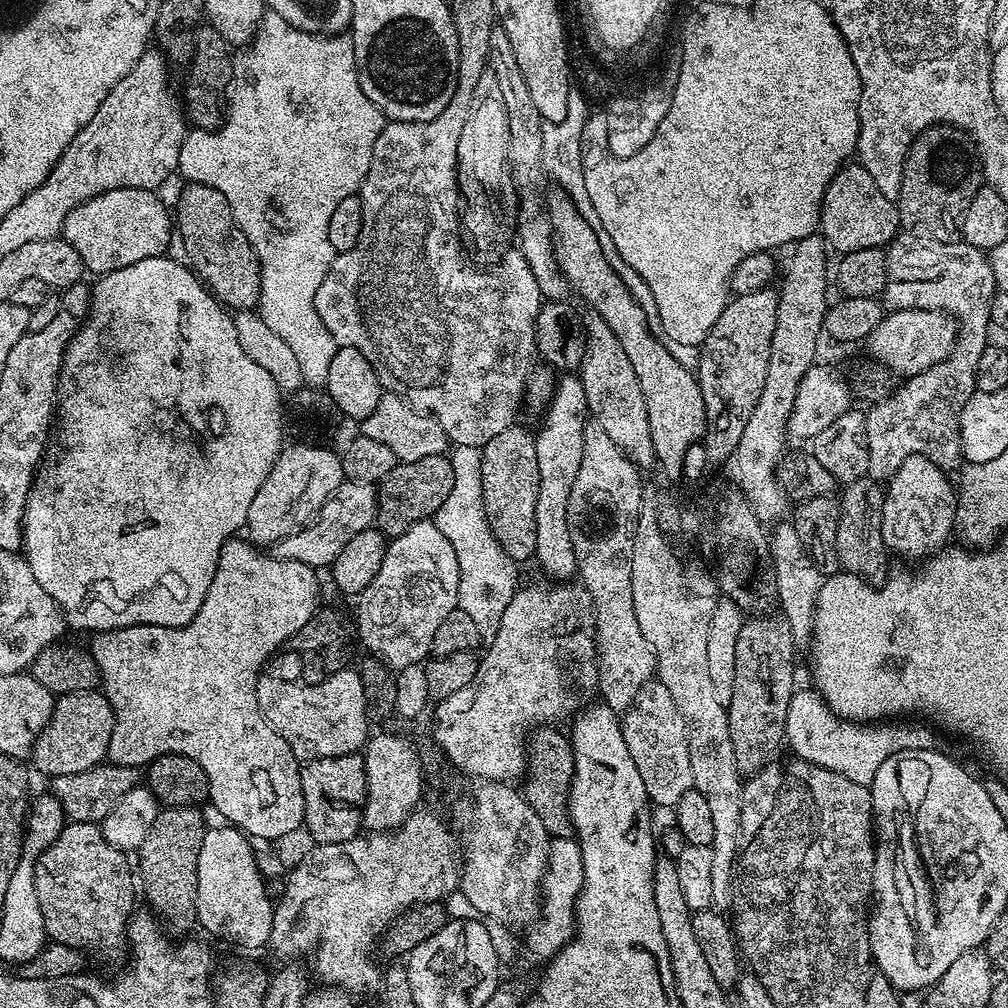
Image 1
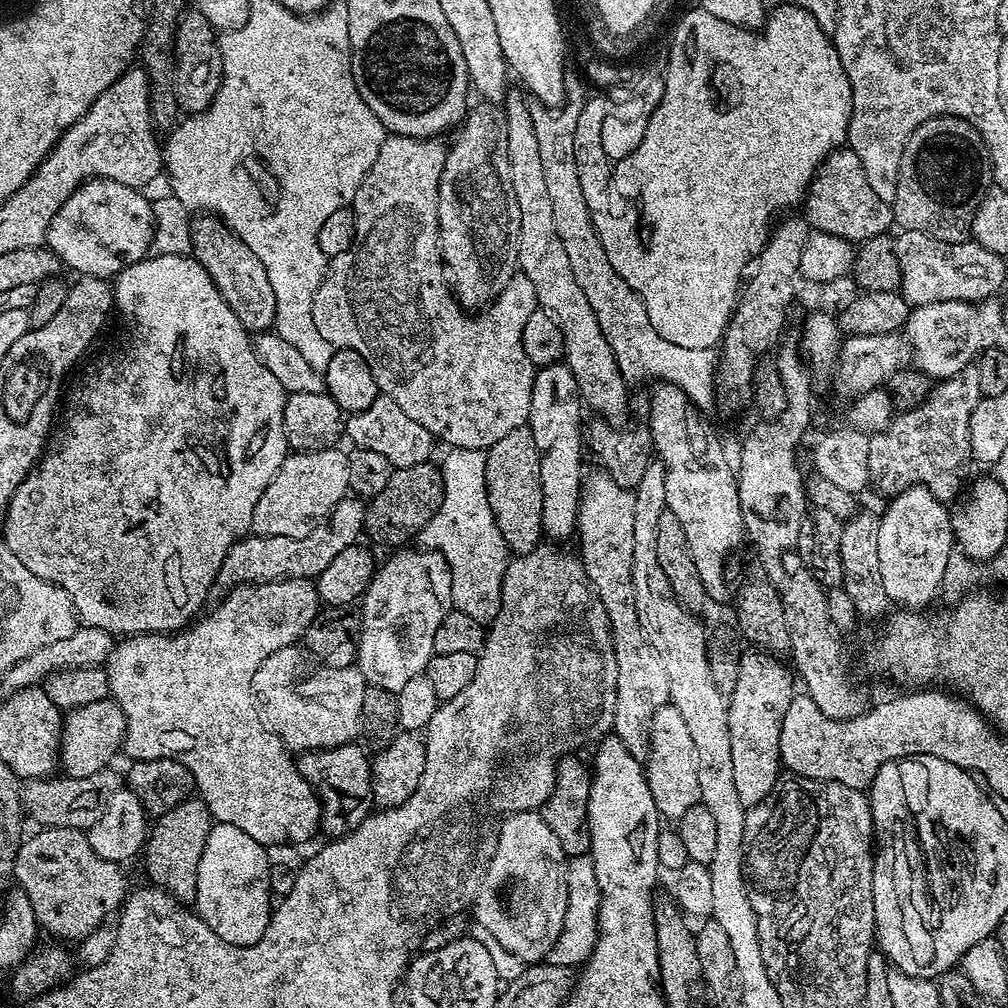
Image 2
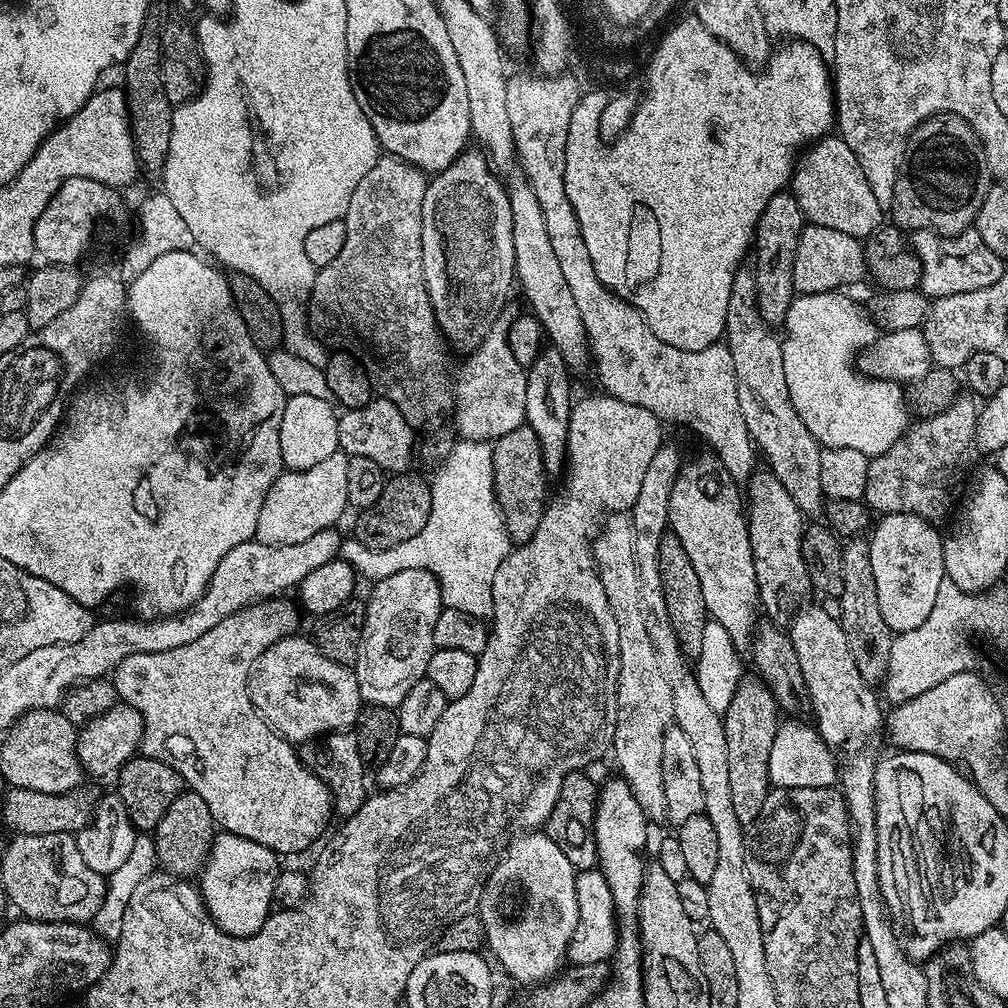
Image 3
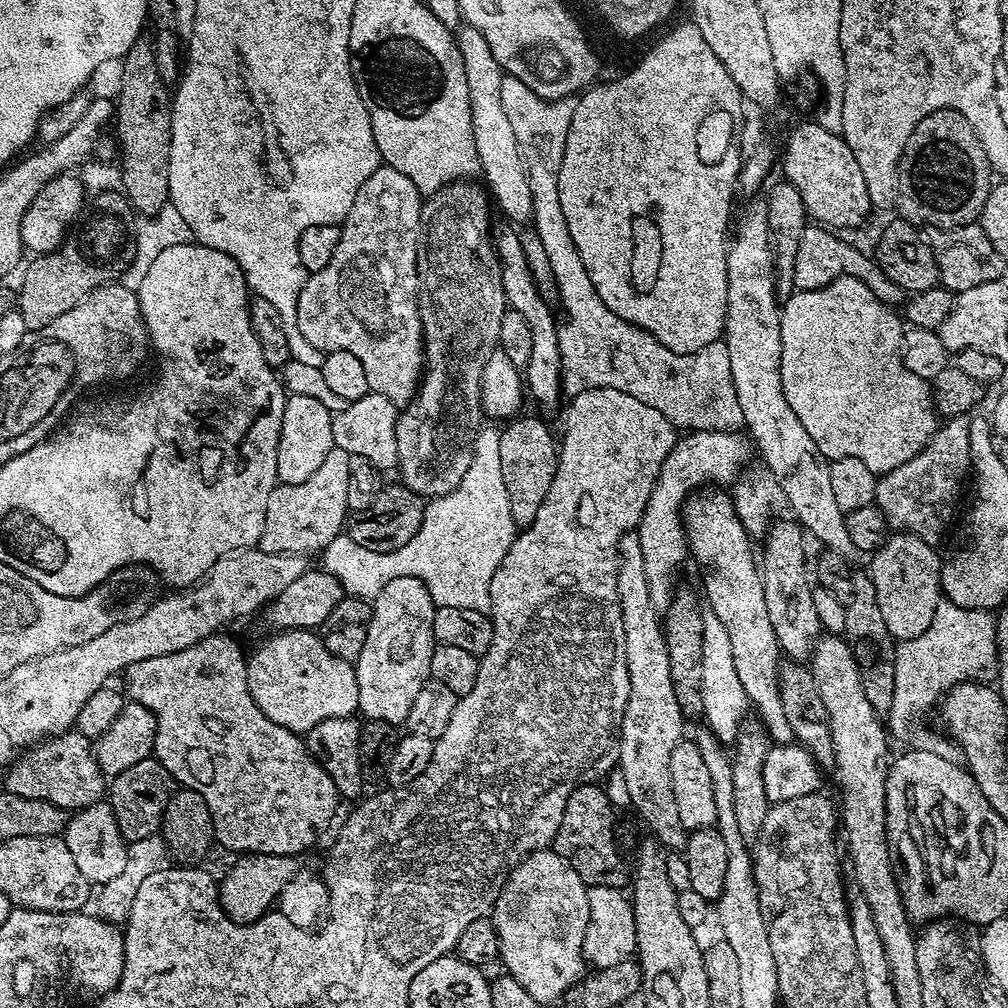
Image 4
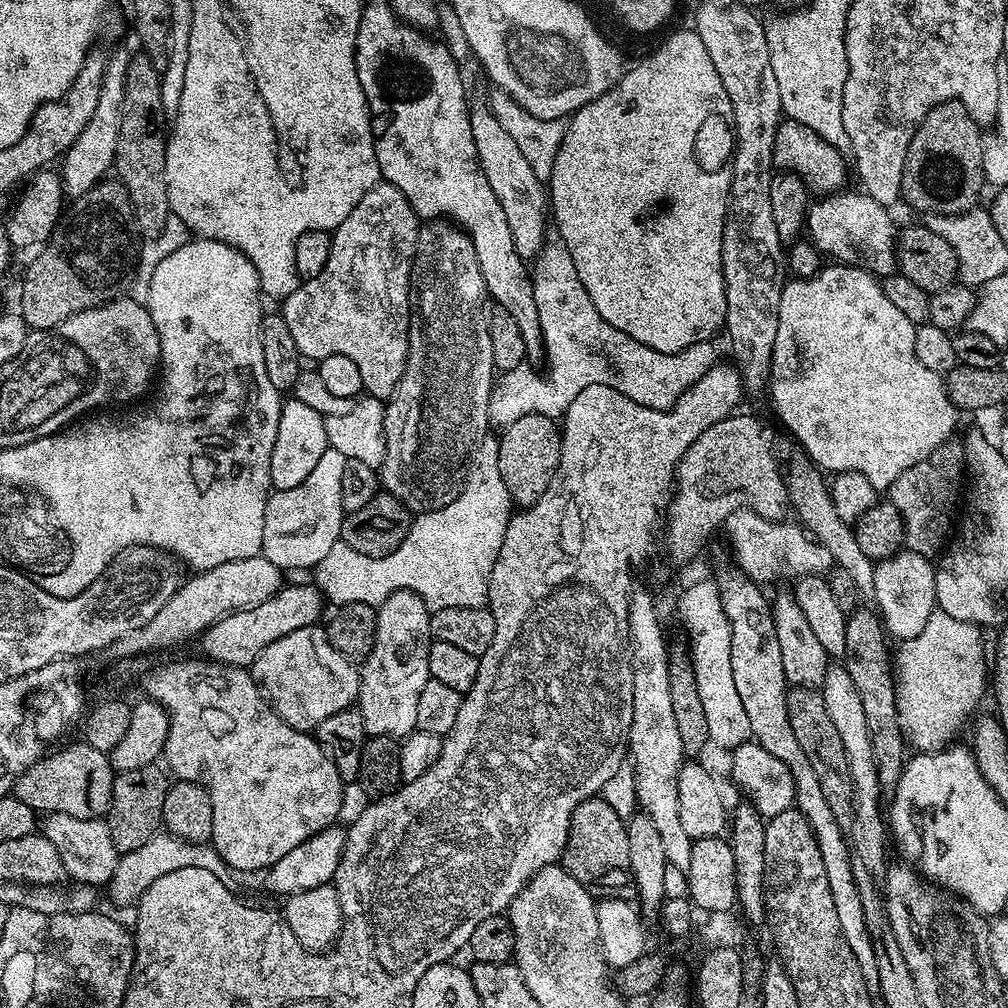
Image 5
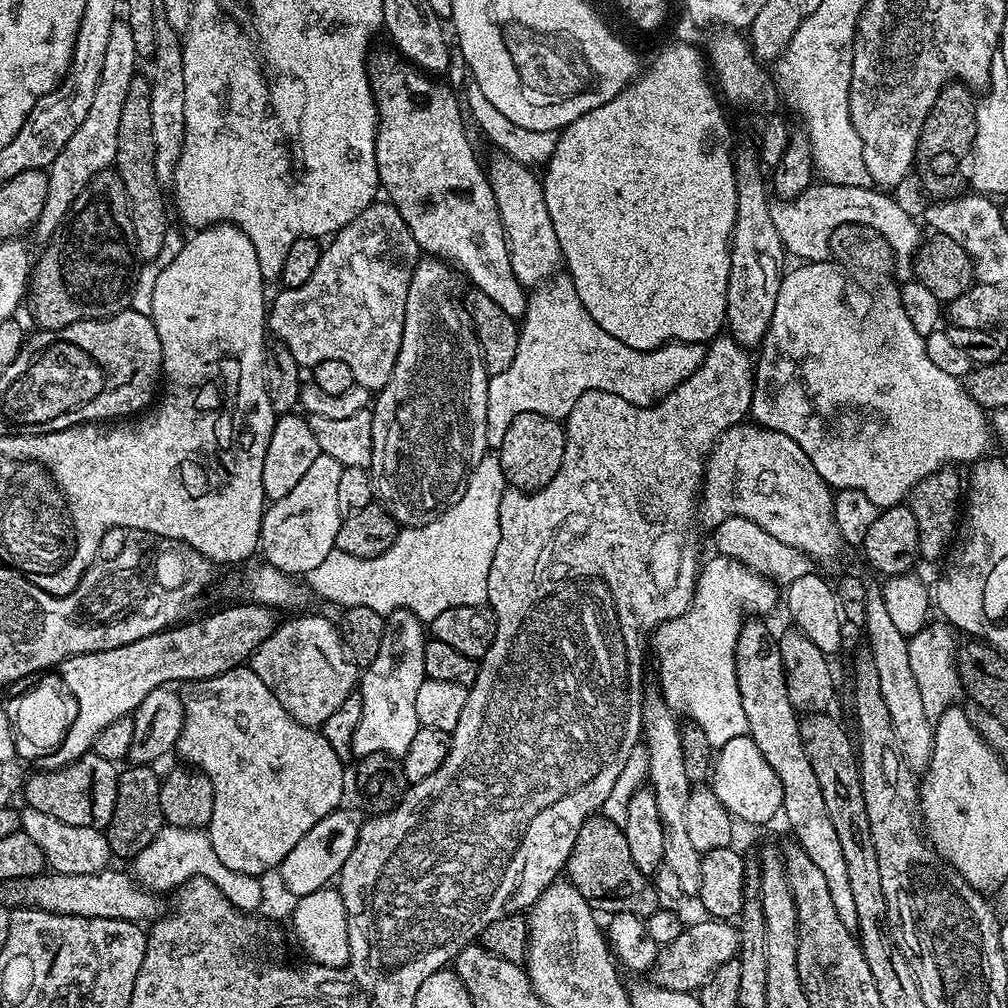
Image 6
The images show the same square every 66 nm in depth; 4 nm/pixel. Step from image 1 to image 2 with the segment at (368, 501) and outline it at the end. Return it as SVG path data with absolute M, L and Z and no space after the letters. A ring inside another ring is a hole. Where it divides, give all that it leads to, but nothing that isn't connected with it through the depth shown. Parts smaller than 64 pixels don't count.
M349 494L334 506L329 516L324 517L318 527L310 530L302 538L278 538L277 536L257 536L249 534L242 540L237 540L226 554L220 572L216 576L216 584L231 590L241 582L267 582L270 580L289 580L295 576L315 578L342 554L352 544L361 539L364 530L363 499Z

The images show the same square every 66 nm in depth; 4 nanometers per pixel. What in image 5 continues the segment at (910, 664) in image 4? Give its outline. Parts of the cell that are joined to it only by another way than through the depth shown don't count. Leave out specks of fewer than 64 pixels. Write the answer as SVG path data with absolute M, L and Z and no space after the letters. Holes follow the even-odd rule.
M935 609L926 626L918 636L901 641L898 654L894 656L896 671L896 705L898 706L899 724L905 743L914 746L919 753L940 752L953 741L951 740L961 726L964 716L973 712L990 686L990 666L988 650L984 648L983 629L976 624L963 623Z

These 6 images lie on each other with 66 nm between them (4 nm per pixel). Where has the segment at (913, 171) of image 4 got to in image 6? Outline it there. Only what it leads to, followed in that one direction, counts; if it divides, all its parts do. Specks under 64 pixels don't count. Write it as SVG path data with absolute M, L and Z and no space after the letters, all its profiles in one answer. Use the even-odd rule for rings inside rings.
M959 82L947 84L937 92L934 106L930 106L920 131L914 165L915 171L920 171L918 180L929 197L951 198L961 191L960 180L956 177L960 160L956 156L967 157L975 142L977 101L973 89Z

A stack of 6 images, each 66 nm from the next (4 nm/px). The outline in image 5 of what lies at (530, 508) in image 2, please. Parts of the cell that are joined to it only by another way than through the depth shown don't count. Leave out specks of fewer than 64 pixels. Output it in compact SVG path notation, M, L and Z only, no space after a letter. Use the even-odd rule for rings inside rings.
M526 414L518 418L518 422L510 422L510 426L499 433L498 470L513 505L529 508L546 494L546 486L550 486L558 470L561 435L561 425L553 417L542 414Z

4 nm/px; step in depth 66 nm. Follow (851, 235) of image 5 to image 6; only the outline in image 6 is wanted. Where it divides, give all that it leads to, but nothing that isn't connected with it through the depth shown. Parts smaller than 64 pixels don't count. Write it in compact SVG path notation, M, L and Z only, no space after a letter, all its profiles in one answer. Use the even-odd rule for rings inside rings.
M814 182L805 192L798 194L798 198L773 199L771 206L770 218L774 218L774 226L778 230L778 238L782 238L785 253L789 257L797 256L797 261L817 264L829 259L834 252L836 231L859 226L876 232L888 243L897 281L907 281L913 275L914 261L922 243L921 225L910 214L906 214L887 191L877 190L875 187Z

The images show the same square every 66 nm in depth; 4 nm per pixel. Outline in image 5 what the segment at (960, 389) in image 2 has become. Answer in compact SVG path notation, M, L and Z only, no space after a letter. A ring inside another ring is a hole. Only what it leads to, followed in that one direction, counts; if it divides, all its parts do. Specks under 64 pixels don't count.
M953 438L934 450L925 460L906 470L906 474L900 474L886 490L887 499L897 507L904 523L907 551L929 558L939 557L945 551L954 532L954 521L958 516L956 503L959 500L961 503L965 480L964 446L959 439Z

